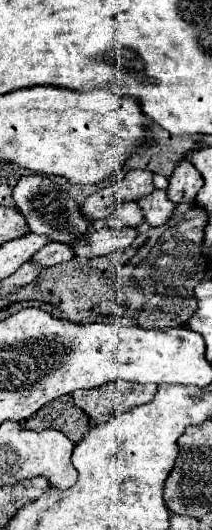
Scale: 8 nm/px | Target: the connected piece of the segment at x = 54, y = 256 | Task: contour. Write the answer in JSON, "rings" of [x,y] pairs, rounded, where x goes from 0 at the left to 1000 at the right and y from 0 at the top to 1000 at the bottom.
{"rings":[[[241,460],[241,464],[212,464],[184,475],[165,475],[165,487],[146,487],[146,491],[165,491],[175,498],[203,498],[203,506],[231,506],[231,502],[325,494],[335,487],[344,487],[344,475],[316,460]]]}

